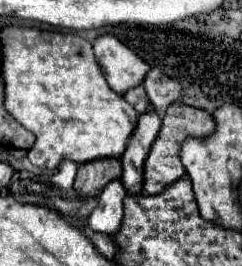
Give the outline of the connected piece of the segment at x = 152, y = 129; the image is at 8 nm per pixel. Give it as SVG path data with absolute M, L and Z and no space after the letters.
M154 111L140 115L138 127L128 143L126 153L122 155L122 185L126 187L128 195L142 193L142 179L144 179L144 161L148 151L160 131L160 117Z

